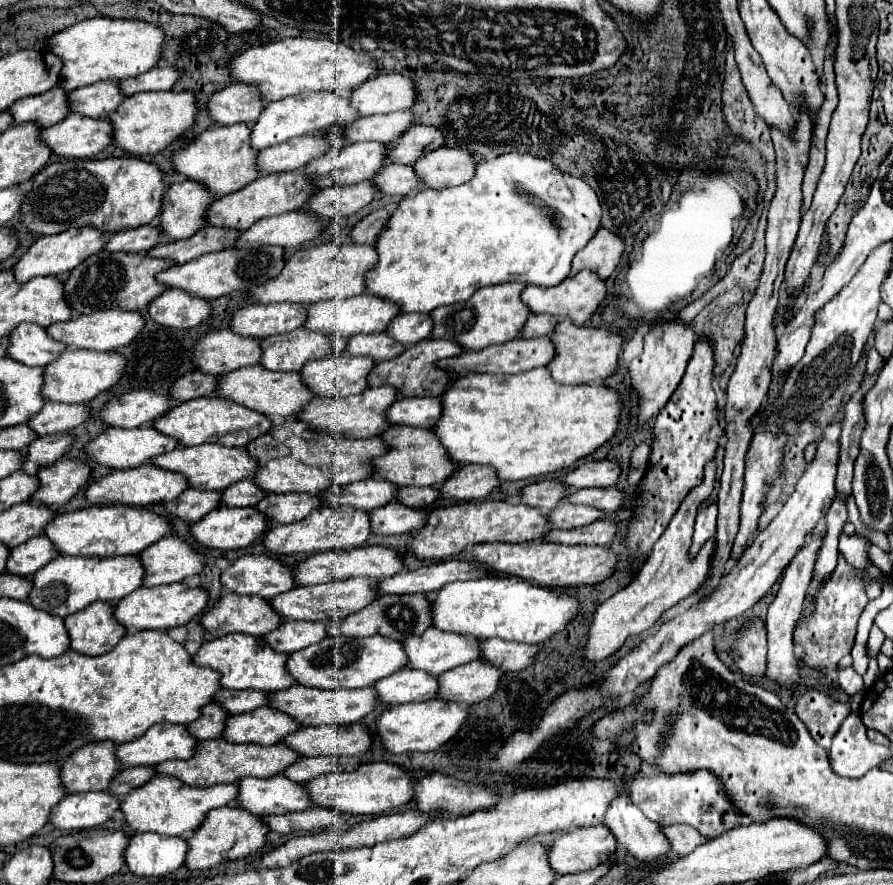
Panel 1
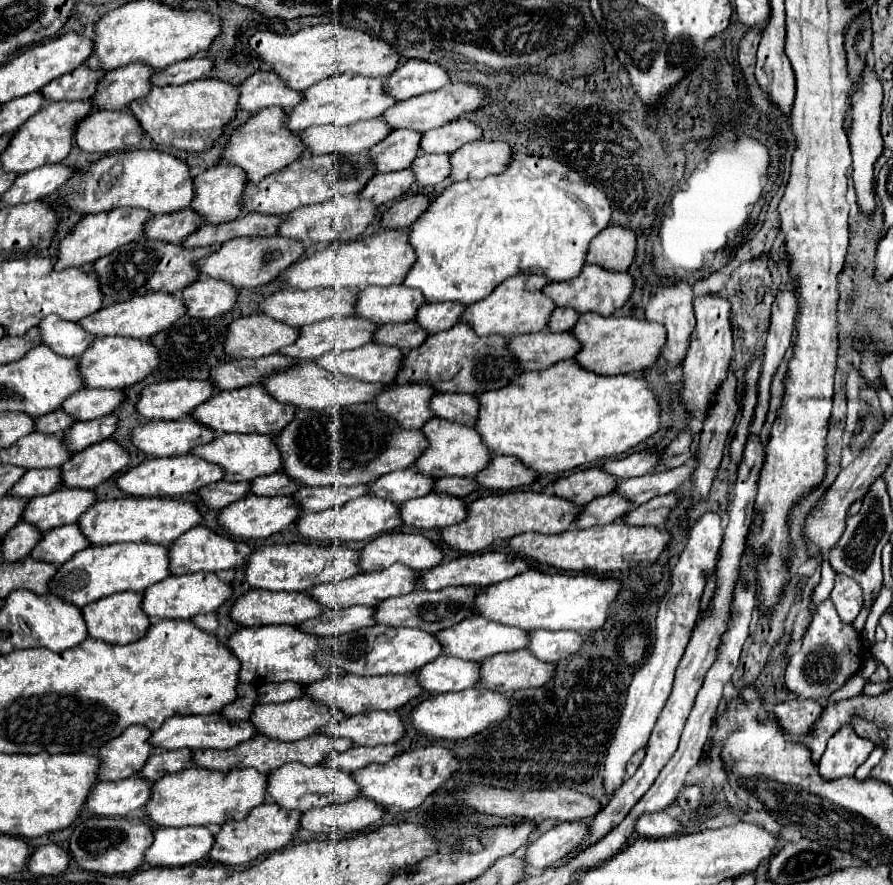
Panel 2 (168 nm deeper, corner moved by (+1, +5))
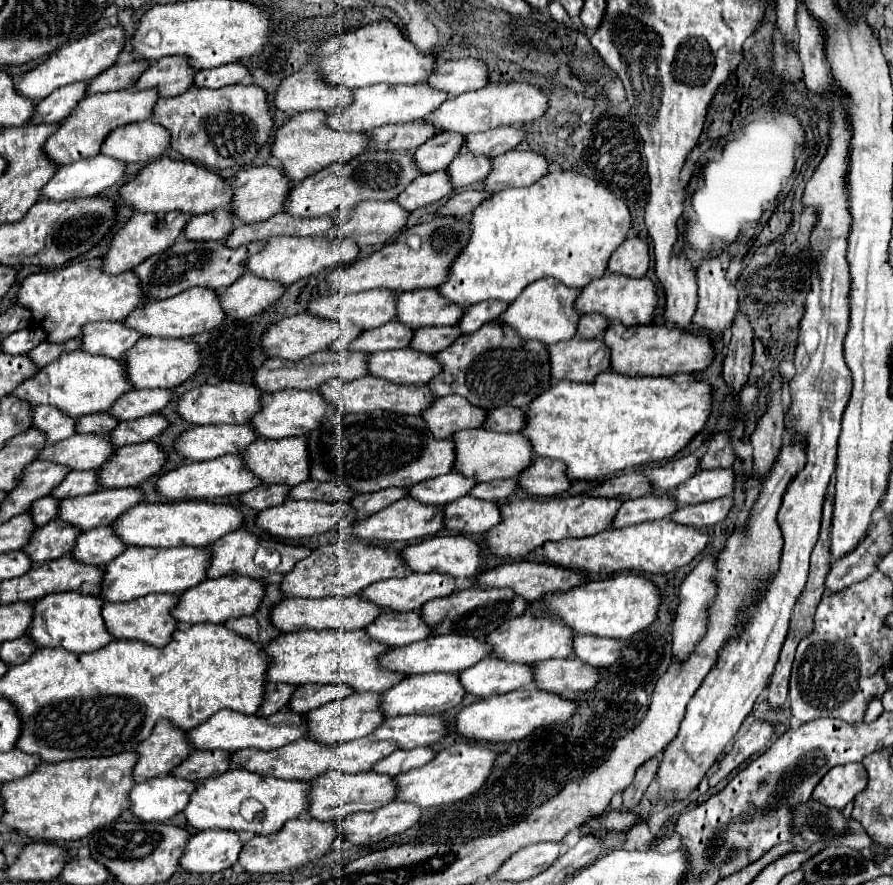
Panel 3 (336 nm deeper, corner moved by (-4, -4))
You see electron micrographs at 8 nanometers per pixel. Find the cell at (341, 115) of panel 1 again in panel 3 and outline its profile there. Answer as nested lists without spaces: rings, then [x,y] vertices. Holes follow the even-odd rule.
[[[376,83],[362,89],[354,89],[354,103],[348,107],[348,111],[334,109],[328,115],[328,127],[332,129],[344,129],[344,131],[370,131],[382,125],[392,123],[410,123],[428,117],[432,111],[436,111],[446,99],[450,99],[448,93],[432,89],[428,83],[416,83],[416,85],[386,85]]]

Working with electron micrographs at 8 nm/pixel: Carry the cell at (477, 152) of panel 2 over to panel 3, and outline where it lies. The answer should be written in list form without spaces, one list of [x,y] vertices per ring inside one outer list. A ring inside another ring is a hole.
[[[512,149],[500,157],[494,157],[494,173],[486,177],[484,185],[490,193],[510,187],[530,187],[548,173],[550,161],[532,151]]]

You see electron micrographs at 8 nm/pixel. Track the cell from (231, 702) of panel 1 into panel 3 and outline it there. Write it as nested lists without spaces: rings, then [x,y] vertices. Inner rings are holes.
[[[302,685],[296,689],[290,701],[290,709],[298,709],[300,713],[308,713],[318,709],[330,701],[346,699],[354,689],[350,685]]]

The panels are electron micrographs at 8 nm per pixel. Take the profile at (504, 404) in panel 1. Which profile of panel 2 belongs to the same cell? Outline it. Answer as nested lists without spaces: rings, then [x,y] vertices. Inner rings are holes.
[[[563,360],[539,372],[521,372],[519,376],[513,376],[507,386],[477,394],[475,398],[479,402],[475,430],[483,444],[493,454],[519,458],[523,466],[539,474],[567,472],[621,454],[649,438],[659,428],[657,400],[643,378],[631,374],[601,376],[583,370],[575,364],[575,360]]]

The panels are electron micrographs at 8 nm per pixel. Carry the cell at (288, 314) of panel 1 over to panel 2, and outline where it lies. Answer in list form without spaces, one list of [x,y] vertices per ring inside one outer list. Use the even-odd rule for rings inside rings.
[[[281,290],[271,294],[269,298],[265,298],[259,304],[261,314],[271,316],[277,322],[289,324],[293,328],[301,328],[305,324],[317,322],[317,320],[325,320],[325,318],[335,318],[335,316],[353,316],[353,296],[357,292],[355,290]]]

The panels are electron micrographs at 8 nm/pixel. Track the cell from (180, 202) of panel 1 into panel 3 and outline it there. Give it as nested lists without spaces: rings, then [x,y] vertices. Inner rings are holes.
[[[262,165],[262,167],[250,167],[236,173],[234,181],[230,181],[234,189],[234,201],[232,211],[240,221],[266,221],[274,215],[278,215],[284,207],[284,201],[292,189],[292,181],[284,177],[284,171],[280,167]]]

